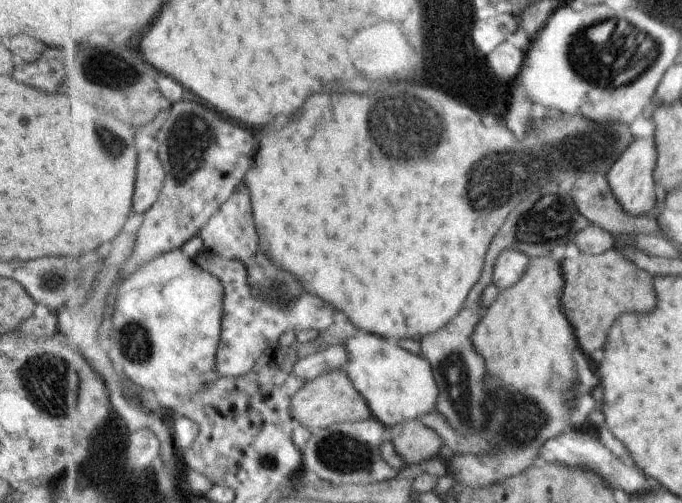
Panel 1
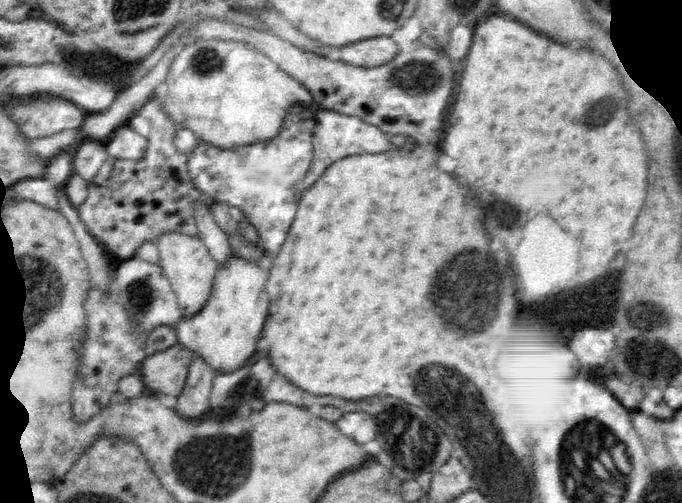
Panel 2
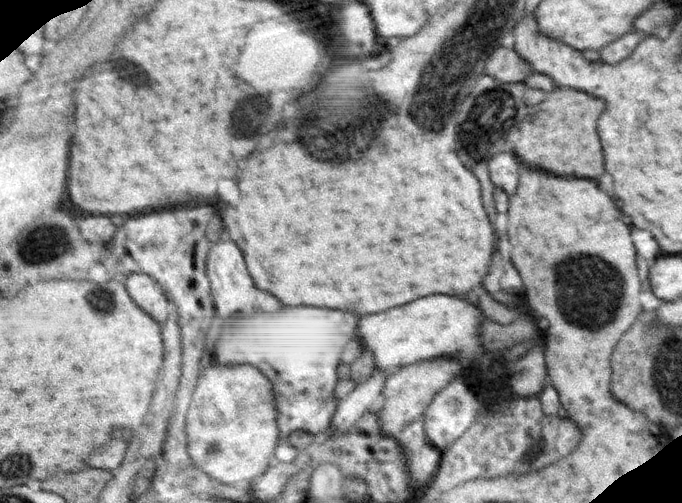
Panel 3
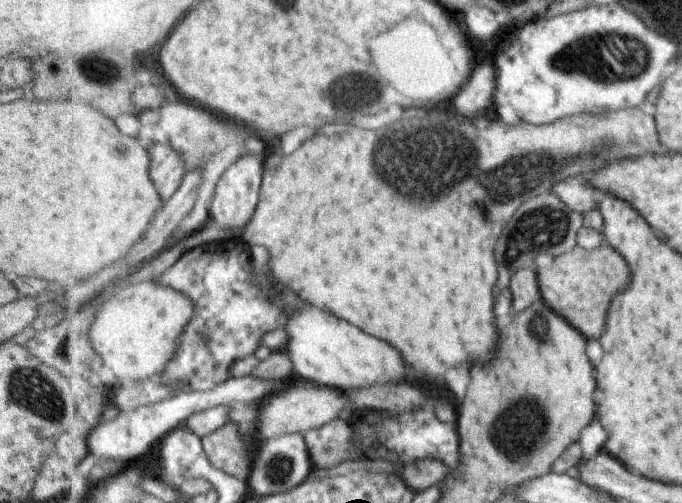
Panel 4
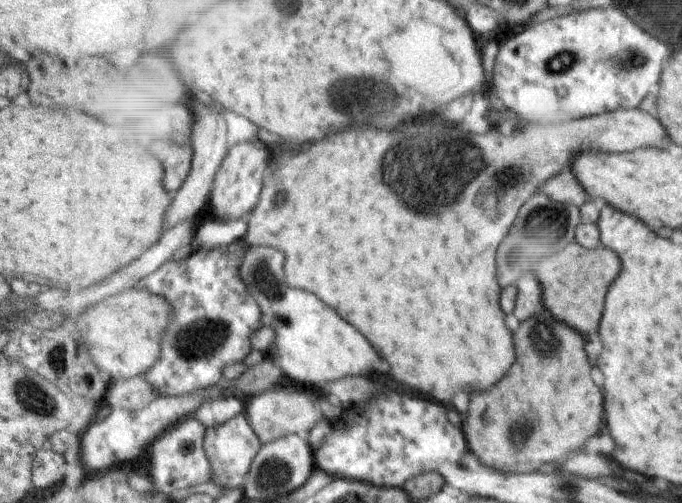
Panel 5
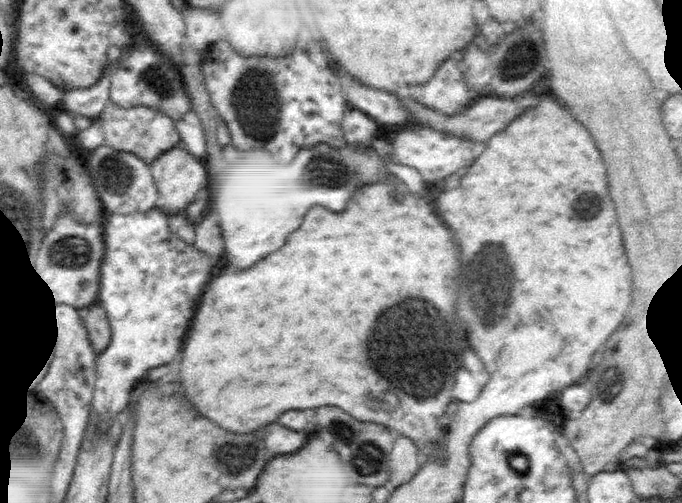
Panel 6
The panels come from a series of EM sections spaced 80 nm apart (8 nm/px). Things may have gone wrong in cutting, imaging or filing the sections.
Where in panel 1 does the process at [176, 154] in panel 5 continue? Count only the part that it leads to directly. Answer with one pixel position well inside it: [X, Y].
[152, 176]

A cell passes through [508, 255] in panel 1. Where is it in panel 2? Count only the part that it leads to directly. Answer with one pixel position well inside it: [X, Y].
[359, 428]

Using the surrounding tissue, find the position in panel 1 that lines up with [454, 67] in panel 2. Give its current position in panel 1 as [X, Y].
[187, 99]

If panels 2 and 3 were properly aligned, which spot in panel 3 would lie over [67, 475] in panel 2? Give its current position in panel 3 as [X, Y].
[652, 418]

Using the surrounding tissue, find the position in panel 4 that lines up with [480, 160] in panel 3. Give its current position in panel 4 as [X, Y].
[507, 259]

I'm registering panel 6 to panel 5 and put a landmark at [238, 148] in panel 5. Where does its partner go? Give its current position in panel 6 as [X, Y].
[447, 151]

